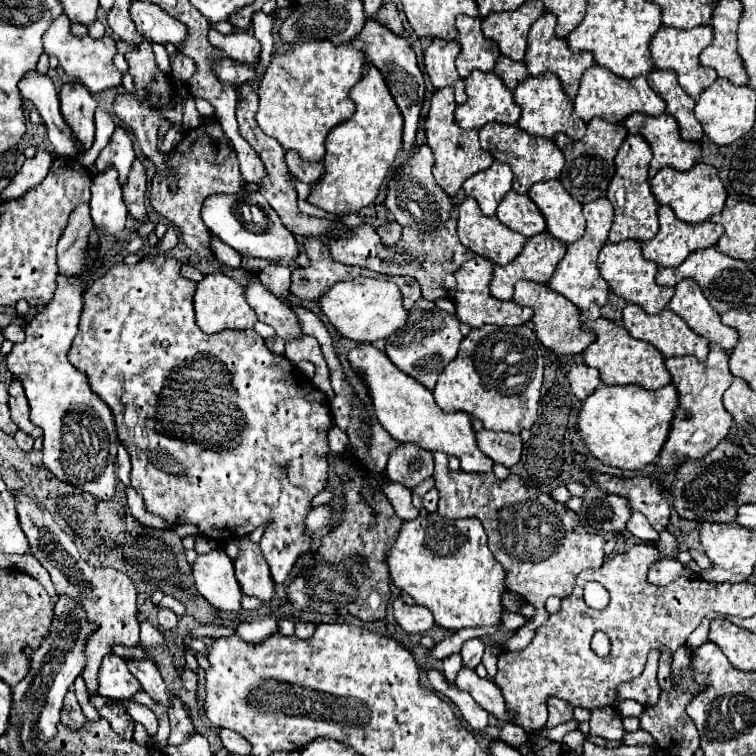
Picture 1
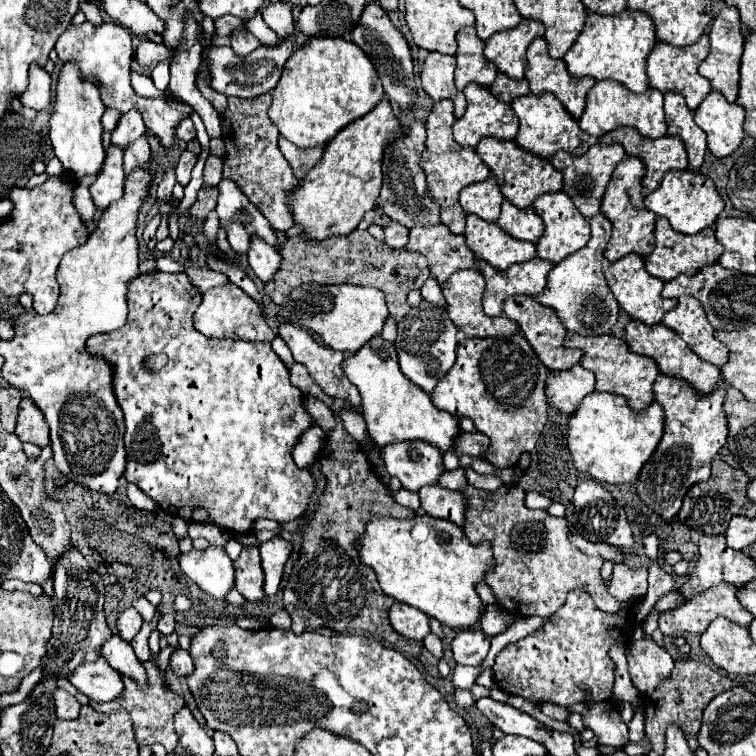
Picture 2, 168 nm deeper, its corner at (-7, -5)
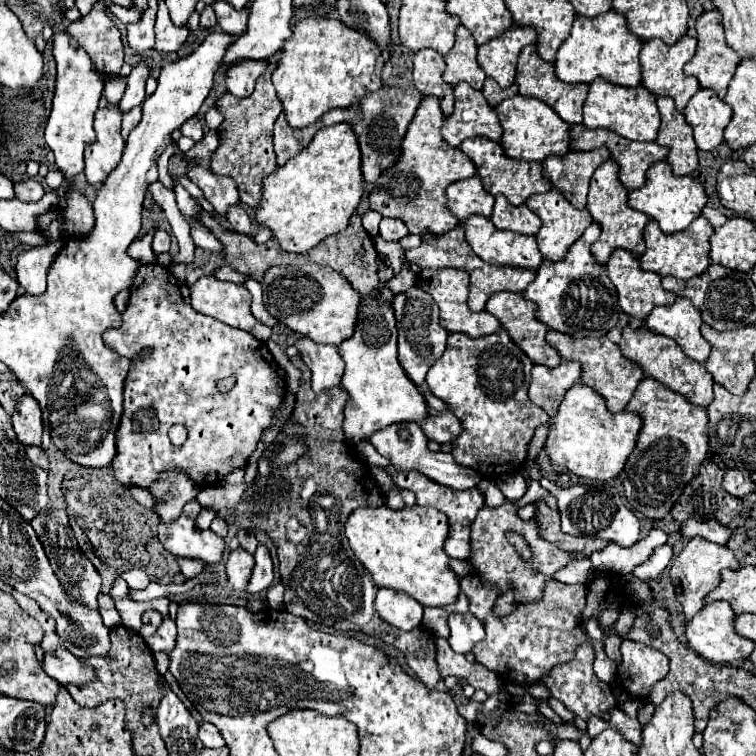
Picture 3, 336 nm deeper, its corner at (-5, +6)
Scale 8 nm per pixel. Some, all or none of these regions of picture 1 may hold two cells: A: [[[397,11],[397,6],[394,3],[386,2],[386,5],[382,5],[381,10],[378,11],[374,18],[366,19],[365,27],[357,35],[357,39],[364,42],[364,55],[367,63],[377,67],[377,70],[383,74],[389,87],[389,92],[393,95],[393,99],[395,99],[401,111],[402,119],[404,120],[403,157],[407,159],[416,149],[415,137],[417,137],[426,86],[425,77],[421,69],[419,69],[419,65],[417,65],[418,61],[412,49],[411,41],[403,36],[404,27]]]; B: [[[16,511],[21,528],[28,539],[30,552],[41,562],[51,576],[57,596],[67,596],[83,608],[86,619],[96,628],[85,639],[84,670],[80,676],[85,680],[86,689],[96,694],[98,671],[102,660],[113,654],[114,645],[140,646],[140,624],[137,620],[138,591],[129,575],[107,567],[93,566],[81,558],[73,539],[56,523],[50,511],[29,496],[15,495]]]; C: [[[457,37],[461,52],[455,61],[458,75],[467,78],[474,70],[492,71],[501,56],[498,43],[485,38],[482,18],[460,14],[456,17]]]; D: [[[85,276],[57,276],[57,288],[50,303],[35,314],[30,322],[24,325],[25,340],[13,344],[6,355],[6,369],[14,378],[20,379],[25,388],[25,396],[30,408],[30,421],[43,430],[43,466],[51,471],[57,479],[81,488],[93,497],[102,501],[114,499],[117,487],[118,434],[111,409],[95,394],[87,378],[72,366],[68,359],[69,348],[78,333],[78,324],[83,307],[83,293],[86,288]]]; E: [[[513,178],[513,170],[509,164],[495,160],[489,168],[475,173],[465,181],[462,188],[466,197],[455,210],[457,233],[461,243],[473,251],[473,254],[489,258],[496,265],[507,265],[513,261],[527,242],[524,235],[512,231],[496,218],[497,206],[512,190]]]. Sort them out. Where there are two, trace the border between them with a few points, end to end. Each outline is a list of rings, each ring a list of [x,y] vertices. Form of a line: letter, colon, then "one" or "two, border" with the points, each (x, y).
A: two, border (374, 17), (392, 32), (402, 36)
B: one
C: one
D: one
E: two, border (466, 197), (472, 196), (483, 213), (495, 216)

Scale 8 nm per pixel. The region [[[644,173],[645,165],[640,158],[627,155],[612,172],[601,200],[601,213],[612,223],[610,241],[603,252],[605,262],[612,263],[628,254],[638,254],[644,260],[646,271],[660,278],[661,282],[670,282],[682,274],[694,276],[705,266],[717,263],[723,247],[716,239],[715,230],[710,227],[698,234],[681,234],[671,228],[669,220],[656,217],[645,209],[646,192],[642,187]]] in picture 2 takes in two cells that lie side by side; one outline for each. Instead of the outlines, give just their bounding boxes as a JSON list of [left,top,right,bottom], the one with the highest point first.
[[601,155,656,263],[643,217,723,282]]

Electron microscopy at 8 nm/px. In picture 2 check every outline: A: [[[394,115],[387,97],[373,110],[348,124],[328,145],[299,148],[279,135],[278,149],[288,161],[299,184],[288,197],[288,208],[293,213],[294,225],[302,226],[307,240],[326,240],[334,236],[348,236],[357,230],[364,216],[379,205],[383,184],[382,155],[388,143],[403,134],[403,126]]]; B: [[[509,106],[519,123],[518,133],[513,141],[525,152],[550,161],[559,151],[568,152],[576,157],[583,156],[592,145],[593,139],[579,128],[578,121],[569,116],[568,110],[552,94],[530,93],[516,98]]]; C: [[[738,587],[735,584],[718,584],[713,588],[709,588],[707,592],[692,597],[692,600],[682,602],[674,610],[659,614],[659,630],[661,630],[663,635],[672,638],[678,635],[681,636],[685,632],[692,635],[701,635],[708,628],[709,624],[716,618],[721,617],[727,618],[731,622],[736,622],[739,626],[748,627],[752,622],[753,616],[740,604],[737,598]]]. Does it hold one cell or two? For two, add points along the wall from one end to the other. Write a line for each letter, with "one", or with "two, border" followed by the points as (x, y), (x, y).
A: two, border (324, 146), (317, 161), (299, 179)
B: one
C: one

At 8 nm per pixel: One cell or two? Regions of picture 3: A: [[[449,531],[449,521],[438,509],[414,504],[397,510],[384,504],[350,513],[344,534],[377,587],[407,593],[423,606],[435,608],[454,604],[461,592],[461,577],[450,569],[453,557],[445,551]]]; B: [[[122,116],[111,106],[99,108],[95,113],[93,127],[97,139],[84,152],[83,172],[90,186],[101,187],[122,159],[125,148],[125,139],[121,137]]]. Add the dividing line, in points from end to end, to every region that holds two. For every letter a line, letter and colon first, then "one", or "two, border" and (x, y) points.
A: one
B: one

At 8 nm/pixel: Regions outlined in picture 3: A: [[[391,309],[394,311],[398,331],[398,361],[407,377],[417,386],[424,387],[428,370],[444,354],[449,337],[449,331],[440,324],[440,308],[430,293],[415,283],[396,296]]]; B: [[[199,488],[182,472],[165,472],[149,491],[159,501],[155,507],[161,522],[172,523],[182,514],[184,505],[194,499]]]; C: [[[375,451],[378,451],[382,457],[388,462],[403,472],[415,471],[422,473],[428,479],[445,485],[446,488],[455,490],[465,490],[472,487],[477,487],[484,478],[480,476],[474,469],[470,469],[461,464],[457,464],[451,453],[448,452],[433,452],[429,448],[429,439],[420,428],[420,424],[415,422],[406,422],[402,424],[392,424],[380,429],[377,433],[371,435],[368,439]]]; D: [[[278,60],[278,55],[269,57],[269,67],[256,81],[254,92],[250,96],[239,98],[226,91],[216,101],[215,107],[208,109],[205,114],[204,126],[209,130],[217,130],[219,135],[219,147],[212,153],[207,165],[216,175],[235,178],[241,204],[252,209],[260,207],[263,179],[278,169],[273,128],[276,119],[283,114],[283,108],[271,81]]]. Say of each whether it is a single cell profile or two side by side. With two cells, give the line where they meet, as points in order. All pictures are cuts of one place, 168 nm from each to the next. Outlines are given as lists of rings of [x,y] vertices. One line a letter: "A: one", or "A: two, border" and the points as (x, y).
A: one
B: one
C: one
D: two, border (214, 108), (222, 116), (222, 122), (218, 129)

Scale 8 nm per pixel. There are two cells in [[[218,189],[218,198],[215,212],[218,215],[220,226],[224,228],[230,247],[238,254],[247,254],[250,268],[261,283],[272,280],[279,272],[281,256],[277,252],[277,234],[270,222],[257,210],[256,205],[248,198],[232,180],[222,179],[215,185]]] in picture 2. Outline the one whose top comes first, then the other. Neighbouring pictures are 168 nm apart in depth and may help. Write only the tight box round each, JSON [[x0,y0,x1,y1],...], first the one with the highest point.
[[215,179,277,254],[247,236,281,283]]

